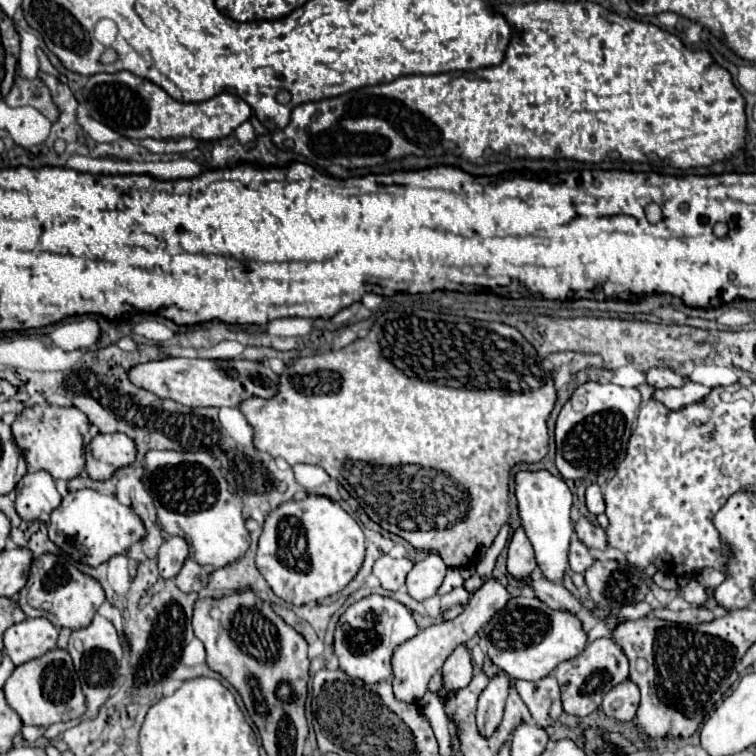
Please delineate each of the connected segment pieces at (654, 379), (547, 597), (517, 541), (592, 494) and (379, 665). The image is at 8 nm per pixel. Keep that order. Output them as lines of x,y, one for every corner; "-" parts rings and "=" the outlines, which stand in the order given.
650,368
646,372
646,384
652,388
668,388
668,386
682,386
684,376
676,374
670,368
=
536,578
536,580
528,580
528,586
534,590
536,598
540,598
550,608
568,610
572,614
578,614
582,610
582,602
578,598
574,598
560,582
=
516,528
508,542
508,572
514,578
530,578
534,568
536,568
536,558
532,544
528,542
524,530
=
590,484
586,488
586,508
595,515
605,512
604,496
602,496
602,488
598,484
=
370,594
346,608
340,616
336,632
334,632
334,654
338,656
340,670
352,678
358,678
366,684
382,682
392,676
390,658
396,646
414,638
418,634
418,626
410,614
410,610
394,598
384,598
378,594

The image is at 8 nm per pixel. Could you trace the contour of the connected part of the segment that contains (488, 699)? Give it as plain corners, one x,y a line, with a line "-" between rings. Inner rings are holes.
502,670
494,678
490,678
490,684
482,690
478,698
478,714
476,714
480,734
488,736
500,724
508,690
510,690
510,678

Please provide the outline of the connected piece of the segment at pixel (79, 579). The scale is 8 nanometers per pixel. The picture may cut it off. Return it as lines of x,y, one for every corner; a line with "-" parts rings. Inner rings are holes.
42,554
36,560
32,560
30,566
30,574
28,574
28,584
26,588
20,592
20,608
24,610
26,616
36,618
36,616
44,616
48,618
56,628
70,628
70,630
78,630
88,626
88,622
92,622
98,606
104,602
104,590
100,586
98,580
94,580
92,576
82,574
70,560
60,558
56,554
-
34,600
50,600
52,608
50,610
42,610
38,608
38,604
34,604

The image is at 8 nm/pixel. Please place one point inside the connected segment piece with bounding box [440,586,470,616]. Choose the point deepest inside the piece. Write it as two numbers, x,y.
459,597

